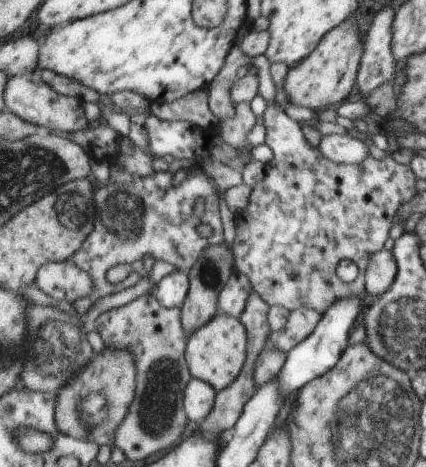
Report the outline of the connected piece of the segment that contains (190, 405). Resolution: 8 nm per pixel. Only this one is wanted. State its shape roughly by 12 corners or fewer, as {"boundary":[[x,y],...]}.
{"boundary":[[193,379],[187,388],[186,412],[192,424],[206,424],[219,391]]}

